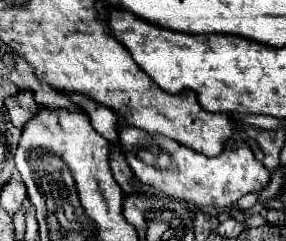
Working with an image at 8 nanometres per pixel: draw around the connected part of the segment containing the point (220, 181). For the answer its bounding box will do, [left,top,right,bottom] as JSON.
[118,122,270,208]

